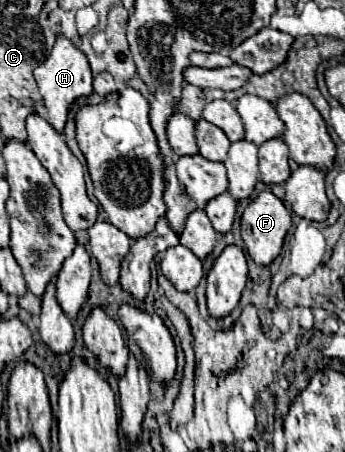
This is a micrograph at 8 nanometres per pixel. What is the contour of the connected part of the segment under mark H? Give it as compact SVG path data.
M58 34L50 56L34 70L34 78L36 78L40 94L44 98L44 106L46 106L46 112L48 112L48 122L58 132L62 132L62 128L66 124L66 114L68 114L70 104L80 96L92 94L92 72L90 72L90 64L88 64L86 54L80 48L76 48L66 36Z

